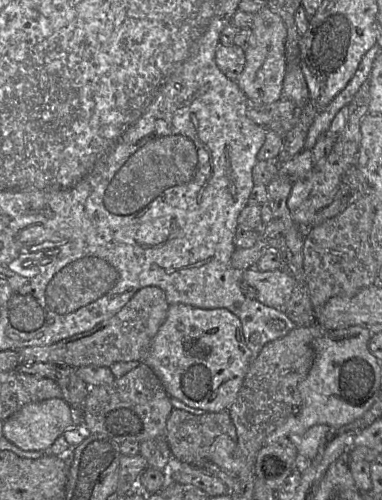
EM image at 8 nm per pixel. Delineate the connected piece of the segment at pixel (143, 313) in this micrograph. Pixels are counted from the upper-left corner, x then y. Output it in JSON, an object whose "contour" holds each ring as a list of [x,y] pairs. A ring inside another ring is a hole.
{"contour":[[[155,286],[140,289],[113,317],[90,331],[55,344],[33,346],[18,351],[19,365],[34,363],[66,364],[73,368],[95,365],[110,368],[118,362],[143,361],[158,330],[165,322],[170,304],[162,289]]]}

